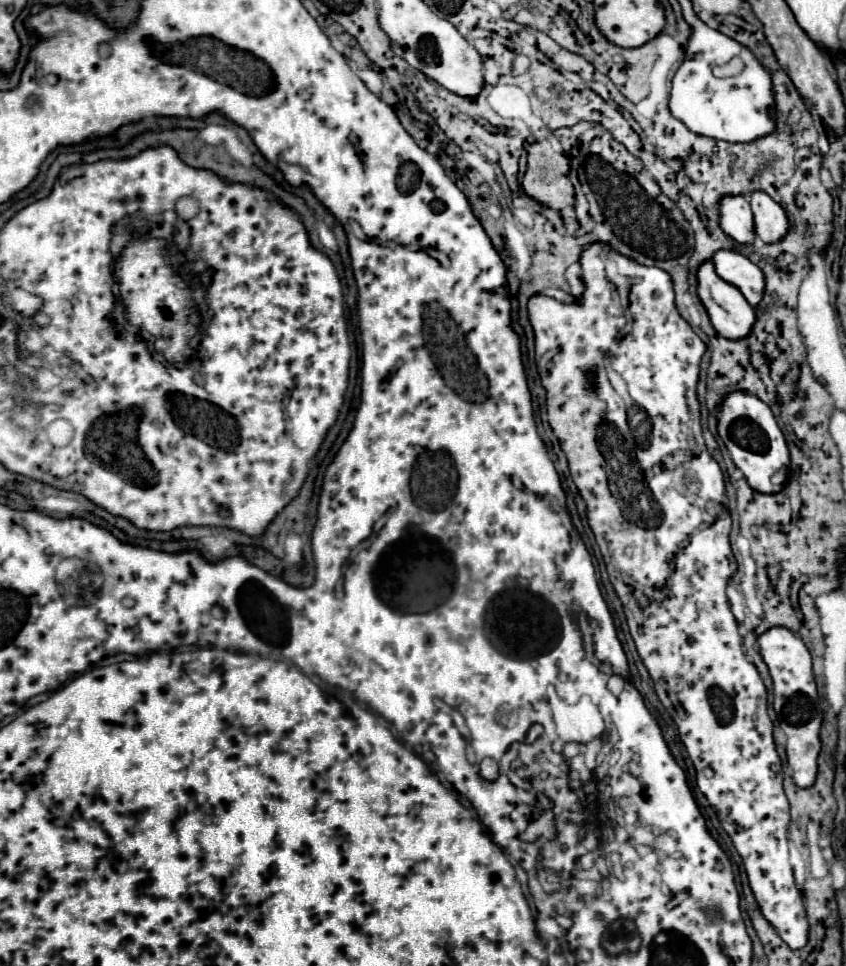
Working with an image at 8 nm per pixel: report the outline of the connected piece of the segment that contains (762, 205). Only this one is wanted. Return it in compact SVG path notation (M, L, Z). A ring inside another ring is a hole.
M755 191L749 197L753 215L755 215L755 233L765 243L777 243L785 239L789 231L789 219L785 209L775 203L767 193Z

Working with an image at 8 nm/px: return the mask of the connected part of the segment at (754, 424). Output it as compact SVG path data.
M735 391L731 395L727 395L727 399L723 401L723 411L721 411L721 417L719 417L719 435L721 439L725 441L729 453L731 453L731 459L733 463L737 465L737 469L745 475L747 483L759 491L759 493L779 493L783 491L787 479L783 479L787 473L789 473L789 449L787 449L787 443L783 439L783 431L781 427L775 423L775 415L773 411L769 409L767 403L763 403L759 397L753 397L753 395L747 395L743 391Z

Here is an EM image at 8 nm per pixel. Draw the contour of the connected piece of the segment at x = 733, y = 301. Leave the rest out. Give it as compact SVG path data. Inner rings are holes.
M703 263L697 273L699 281L699 297L711 317L711 323L715 331L731 341L745 339L753 325L755 325L755 309L731 287L729 283L723 283L719 275L715 275L715 269L711 263Z

